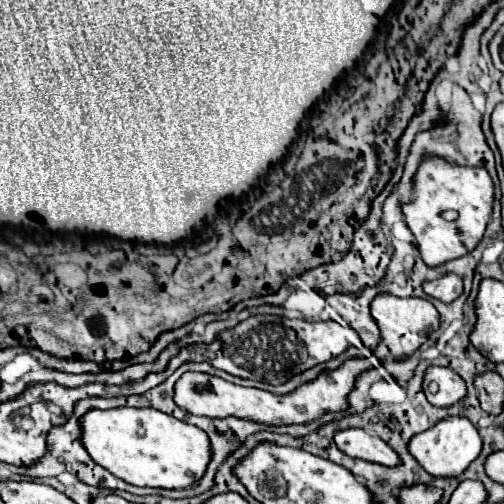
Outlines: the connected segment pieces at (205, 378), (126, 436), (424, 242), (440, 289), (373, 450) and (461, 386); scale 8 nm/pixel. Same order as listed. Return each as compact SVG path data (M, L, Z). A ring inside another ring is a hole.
M323 370L315 380L301 384L289 394L273 394L261 388L245 388L237 386L233 382L227 382L219 376L211 376L205 372L185 372L173 386L173 402L199 416L209 418L225 418L225 416L237 416L247 418L271 426L281 424L303 424L319 418L323 412L341 412L347 408L347 394L353 390L353 384L339 384L339 380L333 378L333 372Z
M93 408L79 420L81 444L95 464L133 486L189 488L203 474L211 458L209 438L197 426L155 408Z
M425 154L413 176L413 200L403 204L403 216L409 230L417 240L419 254L427 266L439 266L453 258L465 256L481 240L493 208L493 182L485 168L461 168L461 164L449 164L441 156ZM443 210L455 210L459 216L447 222L439 216Z
M443 274L423 284L423 292L441 302L453 302L463 292L463 280L457 274Z
M345 428L333 436L337 448L353 458L379 462L383 466L397 466L397 452L377 436L369 436L363 428Z
M429 366L423 376L423 392L433 406L451 406L465 396L465 382L445 366Z

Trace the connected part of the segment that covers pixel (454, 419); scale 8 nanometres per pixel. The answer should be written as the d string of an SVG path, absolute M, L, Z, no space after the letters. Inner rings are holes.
M445 416L445 420L439 420L433 428L413 436L413 440L409 440L409 452L431 476L459 476L479 456L481 436L465 416Z

